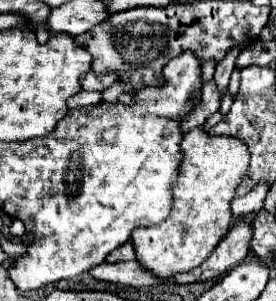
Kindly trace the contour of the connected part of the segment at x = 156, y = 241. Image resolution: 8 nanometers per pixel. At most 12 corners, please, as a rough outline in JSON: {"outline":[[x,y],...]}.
{"outline":[[190,130],[170,216],[132,232],[160,278],[196,268],[228,234],[250,160]]}

